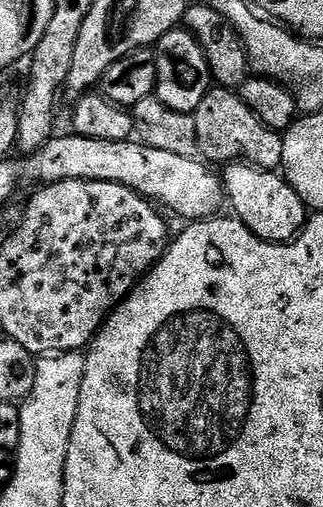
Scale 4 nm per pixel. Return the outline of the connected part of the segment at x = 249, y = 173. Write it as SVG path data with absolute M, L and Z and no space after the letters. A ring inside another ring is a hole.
M244 162L224 165L220 173L221 187L225 190L225 200L233 207L232 215L251 230L261 240L269 240L272 244L284 244L296 237L304 229L307 223L307 209L299 194L287 181L284 175L278 174L273 170L255 168Z

